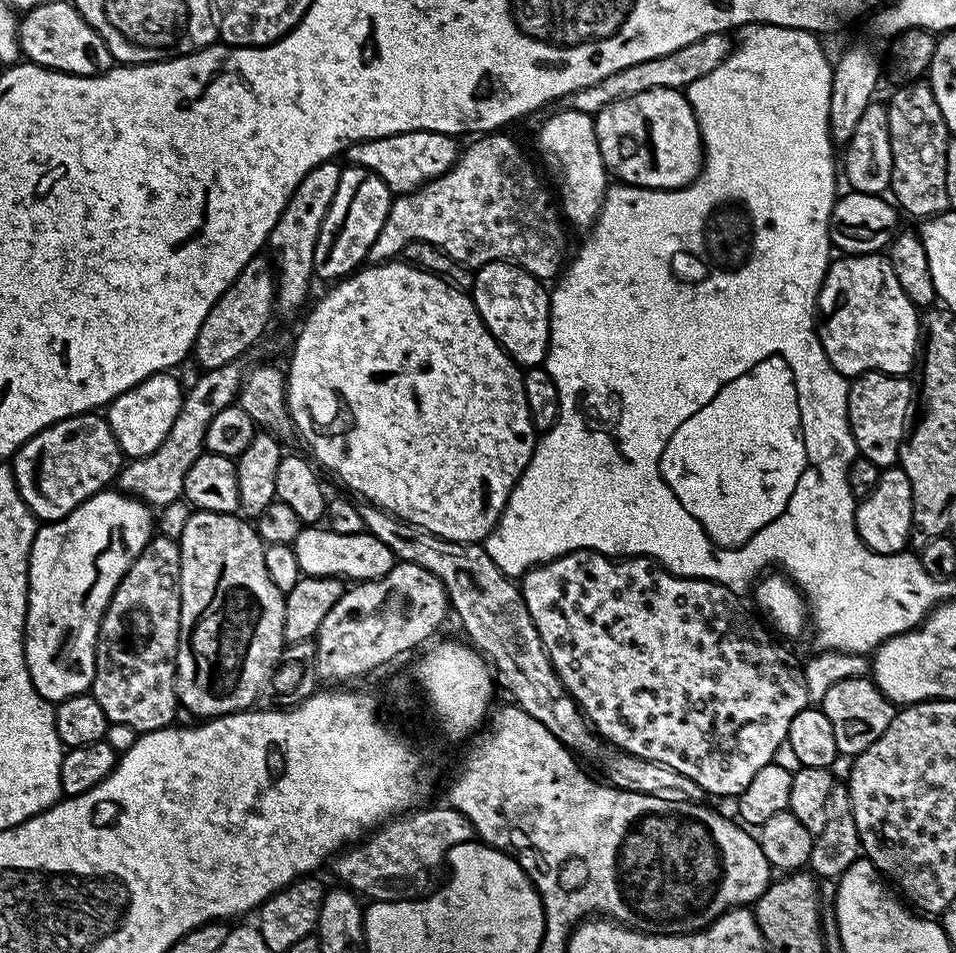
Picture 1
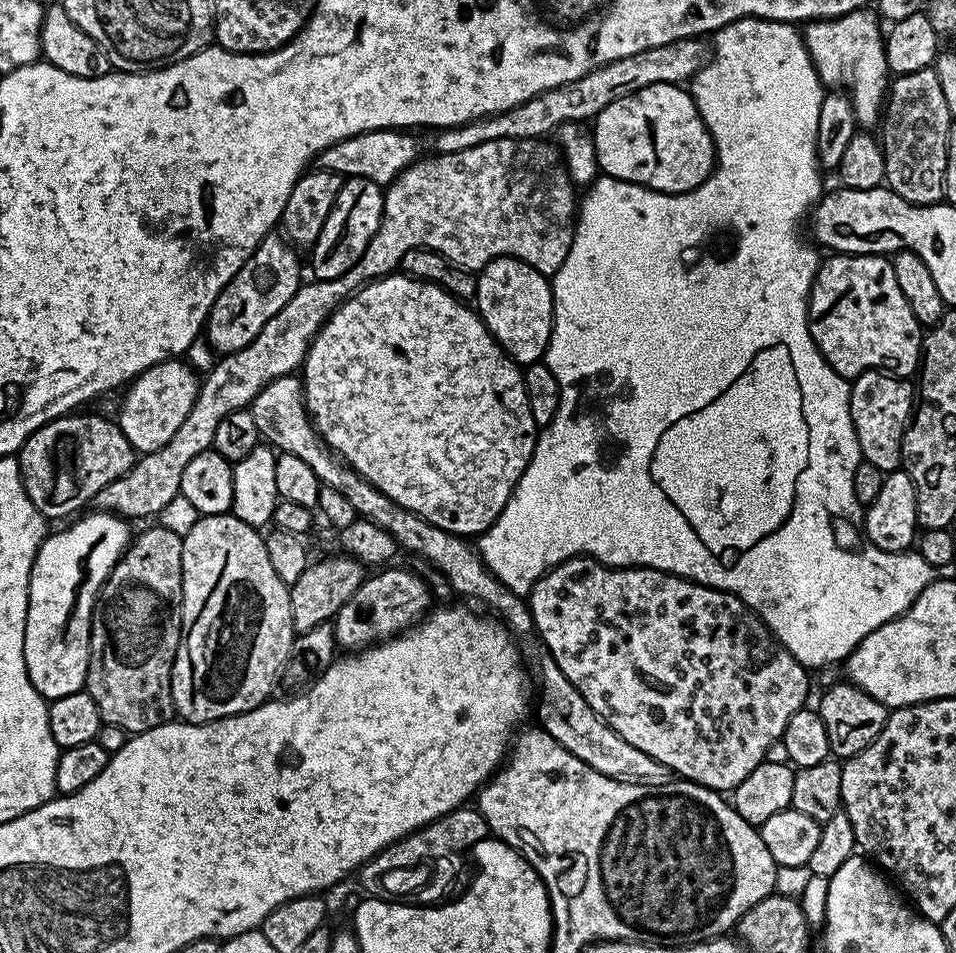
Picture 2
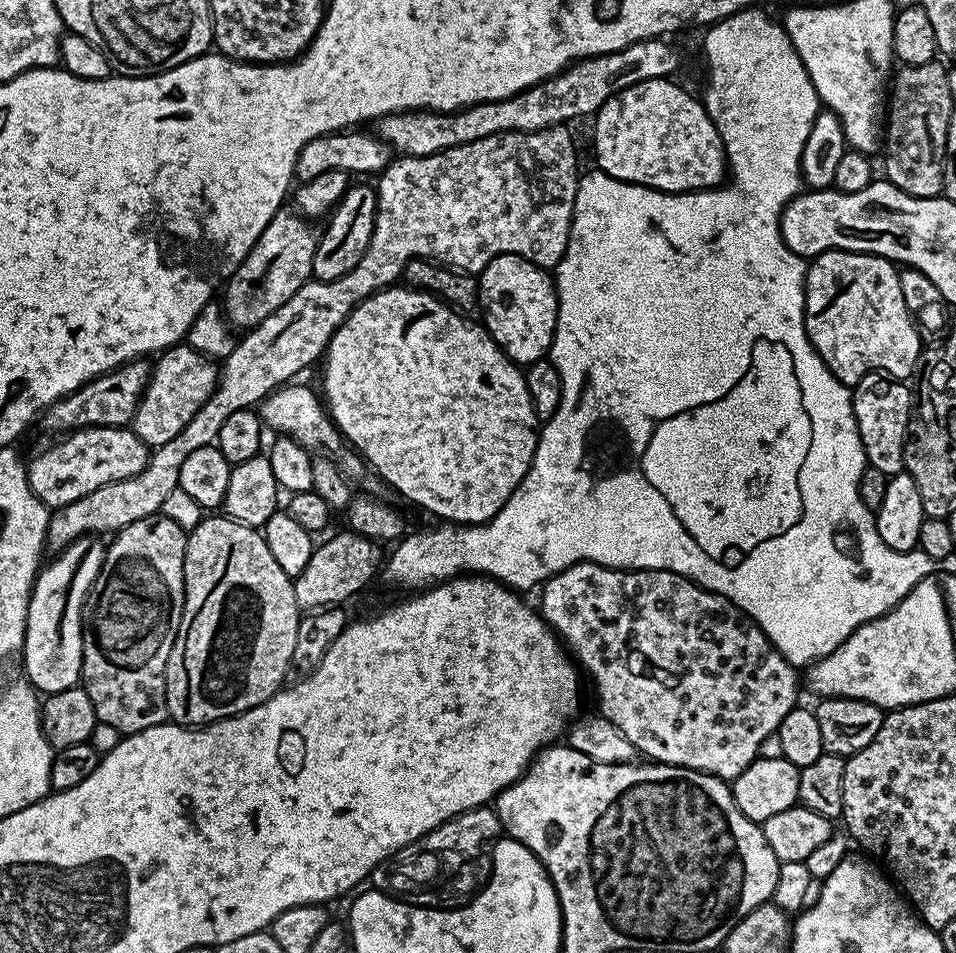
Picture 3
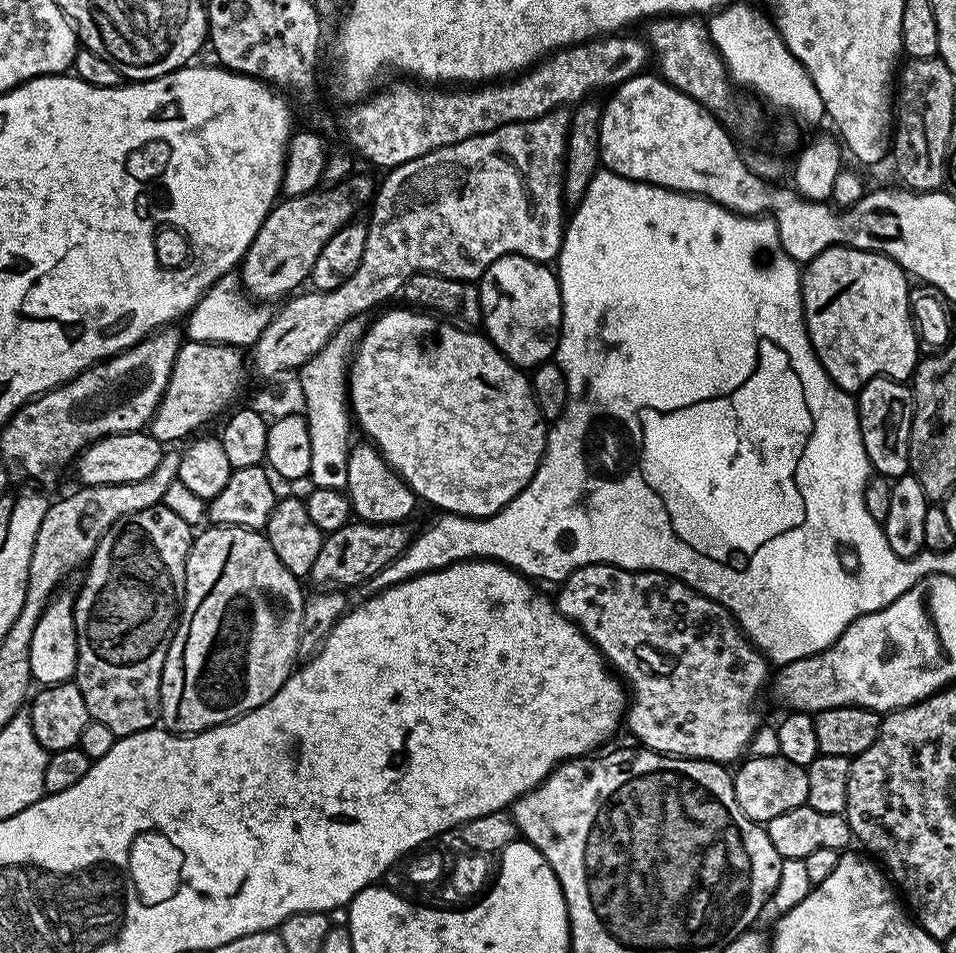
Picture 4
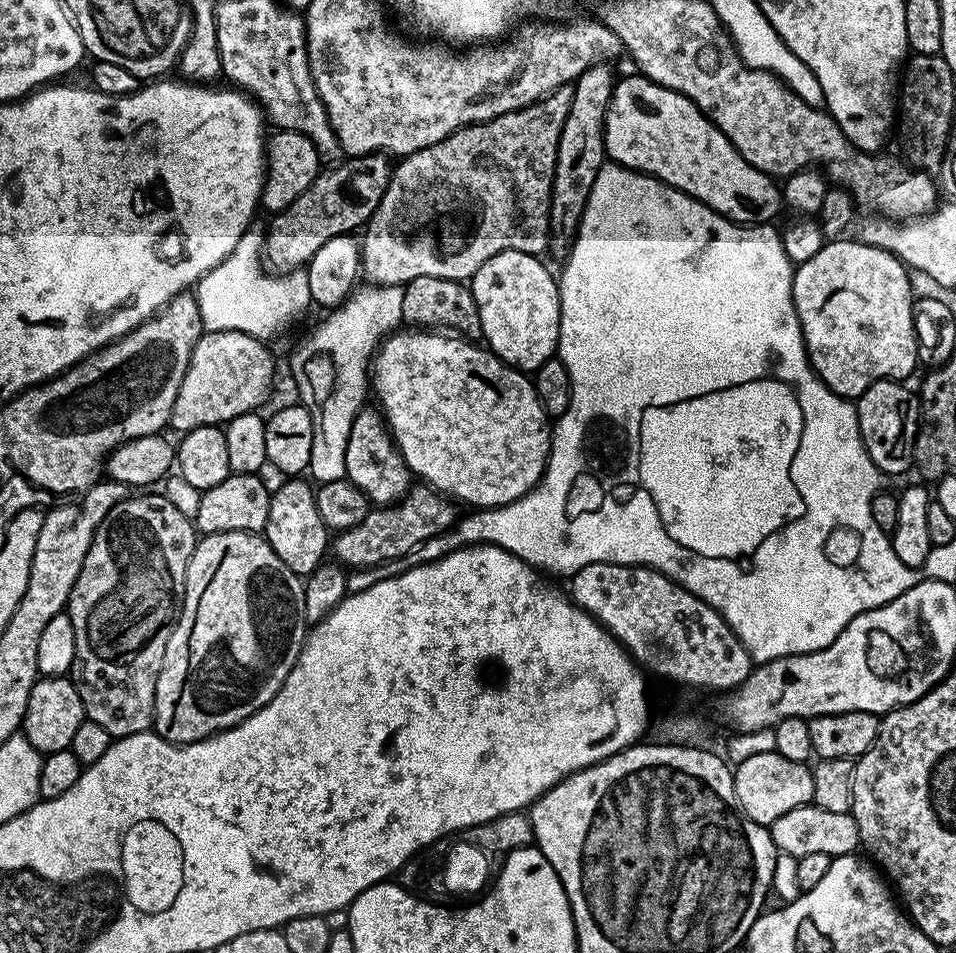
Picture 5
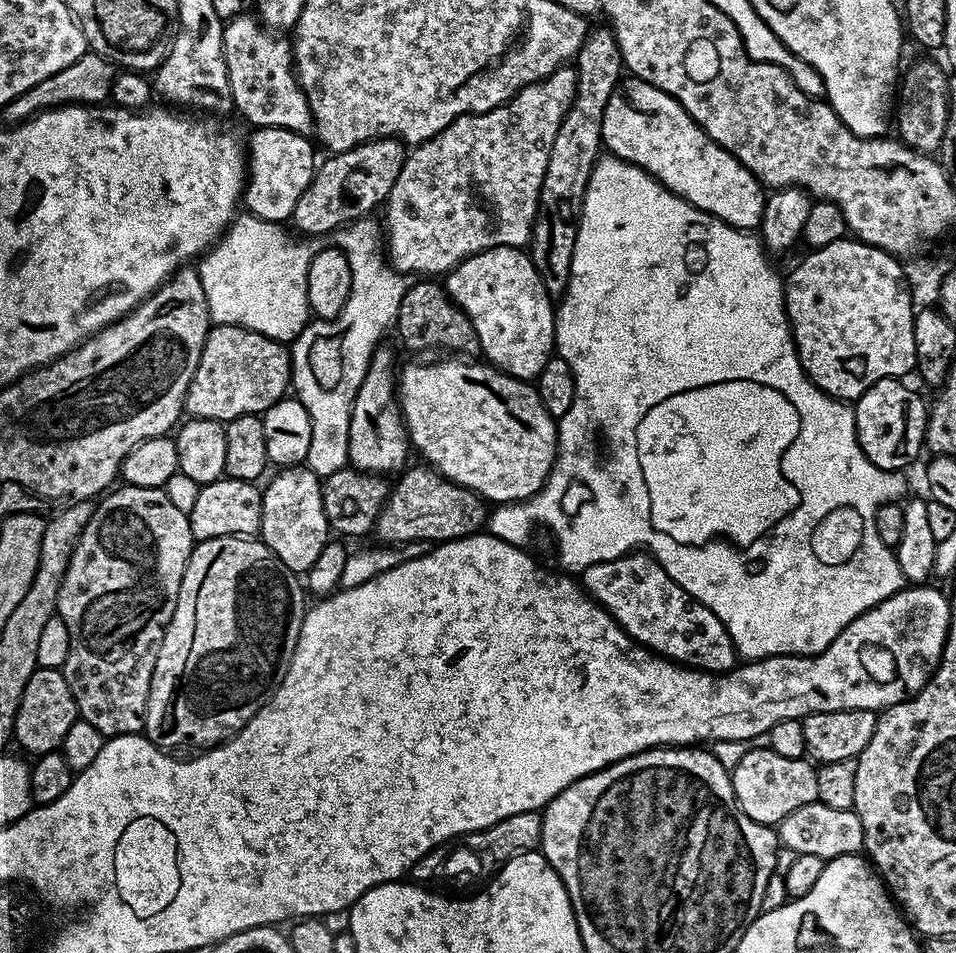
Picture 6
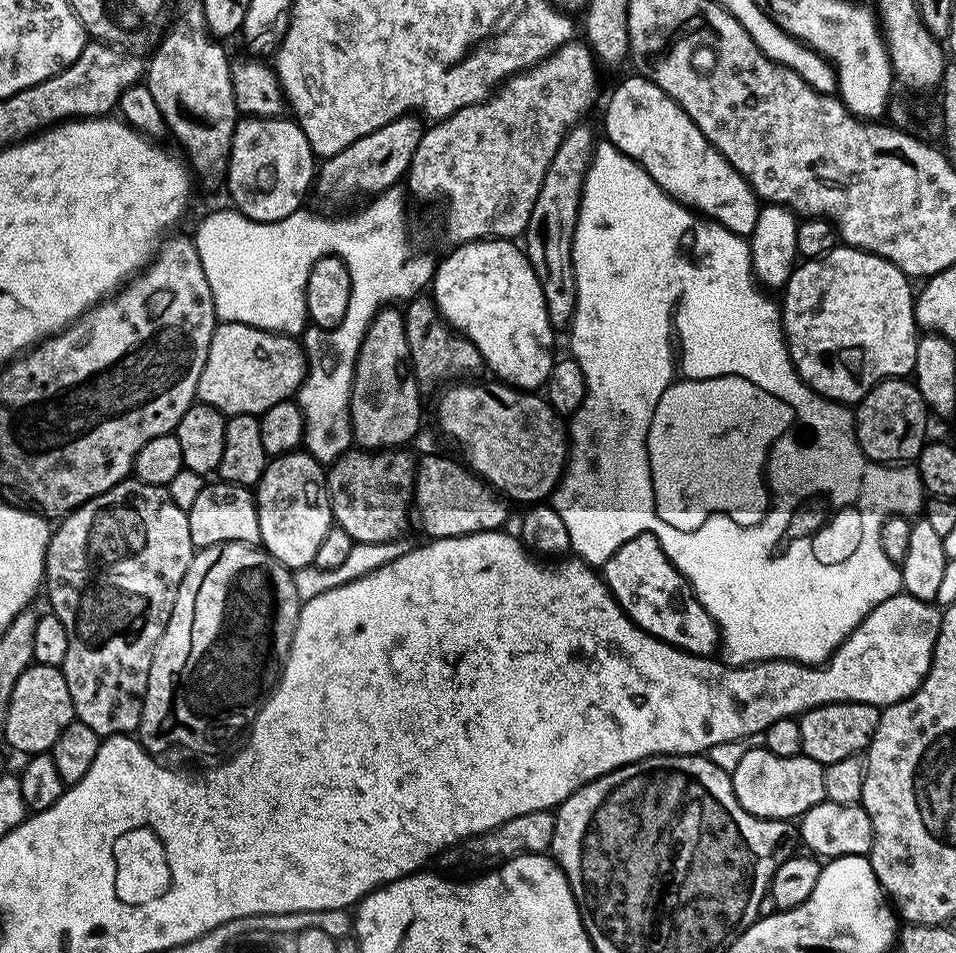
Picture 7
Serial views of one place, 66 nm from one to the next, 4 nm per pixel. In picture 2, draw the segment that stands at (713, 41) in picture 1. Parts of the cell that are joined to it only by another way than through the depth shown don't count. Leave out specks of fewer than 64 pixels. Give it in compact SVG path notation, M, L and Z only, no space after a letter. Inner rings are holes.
M687 36L666 46L642 50L630 58L618 58L601 68L593 68L574 82L566 82L557 88L546 90L510 110L499 112L496 116L485 116L483 120L472 120L469 124L459 124L457 128L437 131L435 151L443 154L470 150L470 146L478 146L482 142L494 142L498 138L538 140L551 137L551 132L553 135L563 124L595 121L596 115L606 110L610 102L626 94L634 94L646 86L655 84L683 85L691 81L709 59L710 48L709 45L707 48L704 42L703 39L695 36Z

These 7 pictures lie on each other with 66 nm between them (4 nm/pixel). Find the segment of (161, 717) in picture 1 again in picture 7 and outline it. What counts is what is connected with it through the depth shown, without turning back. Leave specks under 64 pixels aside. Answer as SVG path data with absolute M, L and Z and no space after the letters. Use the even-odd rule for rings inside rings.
M129 478L122 481L121 484L115 484L110 490L90 498L86 503L79 504L67 513L60 522L61 524L57 528L55 525L51 529L48 538L48 549L44 555L42 588L45 593L48 591L48 604L52 607L49 608L51 615L57 616L66 630L68 649L62 671L66 678L66 686L70 686L70 698L74 702L76 719L81 720L86 726L90 726L90 730L94 730L94 734L98 734L101 738L135 733L139 729L142 718L142 706L144 705L152 655L158 646L158 638L162 638L162 634L166 630L166 622L170 622L170 614L174 610L174 598L178 598L178 586L182 586L182 578L194 555L194 549L190 542L190 522L187 511L174 503L167 487Z

